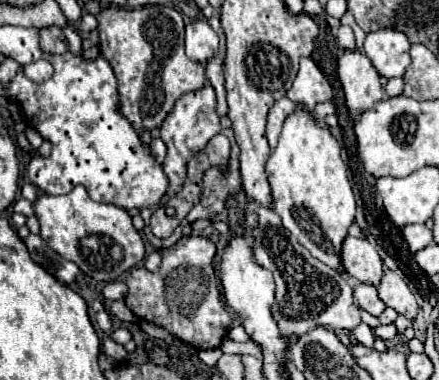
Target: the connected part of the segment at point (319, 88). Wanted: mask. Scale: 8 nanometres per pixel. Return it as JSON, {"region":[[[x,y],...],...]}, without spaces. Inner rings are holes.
{"region":[[[303,58],[299,74],[291,90],[287,92],[287,98],[293,100],[295,104],[303,104],[303,108],[311,112],[317,104],[333,100],[333,88],[321,74],[317,64],[311,58]]]}

